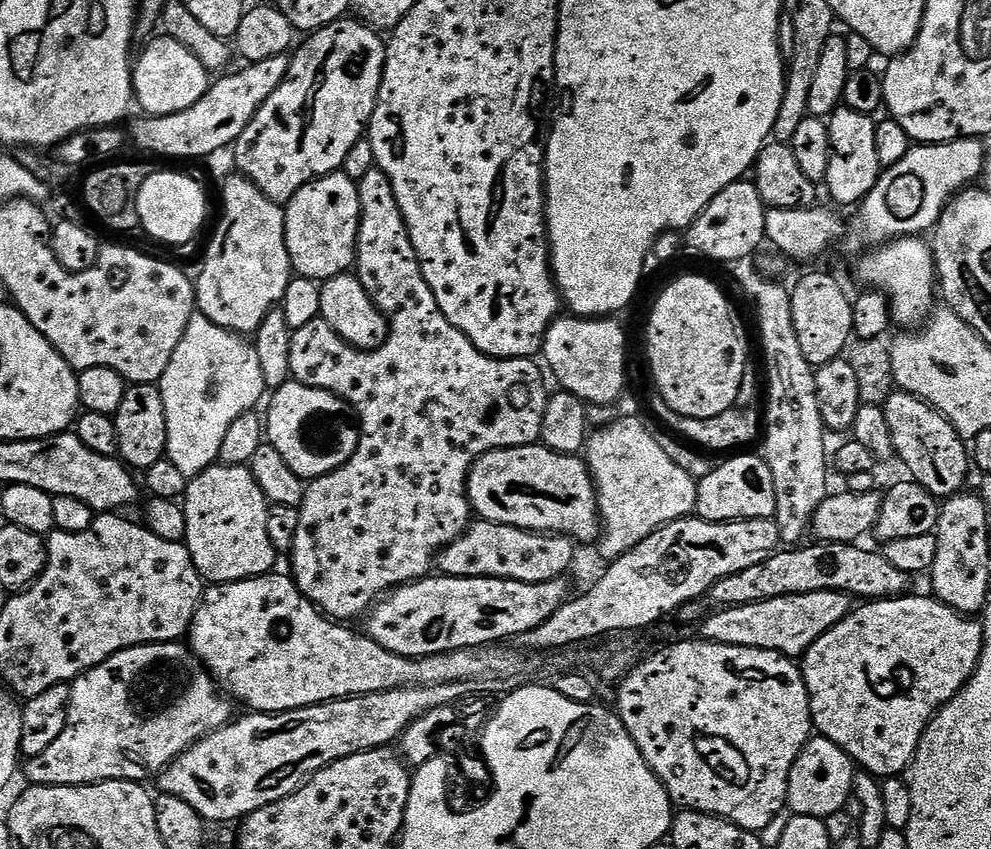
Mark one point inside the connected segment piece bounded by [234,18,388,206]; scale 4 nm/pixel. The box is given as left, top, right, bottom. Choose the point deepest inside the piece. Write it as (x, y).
(304, 130)

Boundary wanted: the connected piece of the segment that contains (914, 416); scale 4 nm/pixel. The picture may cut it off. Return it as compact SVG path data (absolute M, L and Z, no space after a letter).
M893 390L889 398L882 405L886 414L886 426L890 426L890 438L895 459L904 463L904 468L909 477L915 483L921 484L932 496L947 498L956 493L965 491L968 480L968 468L970 469L970 448L963 436L959 436L954 426L932 405L925 400L919 400L911 396L909 392Z

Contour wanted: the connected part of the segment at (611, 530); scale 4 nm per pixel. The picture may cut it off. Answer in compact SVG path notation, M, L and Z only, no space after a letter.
M621 415L588 437L586 463L596 485L602 531L598 541L605 561L611 562L634 550L662 526L691 517L696 511L697 481L658 446L656 432L636 416Z

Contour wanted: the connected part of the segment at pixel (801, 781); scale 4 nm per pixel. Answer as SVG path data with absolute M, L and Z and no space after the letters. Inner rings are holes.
M816 734L798 754L788 779L787 807L797 816L826 817L843 812L854 796L857 765L834 742Z

